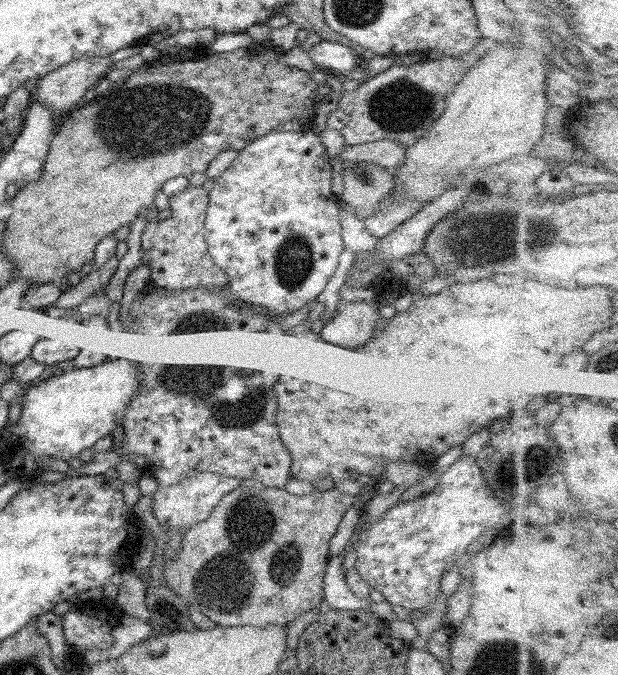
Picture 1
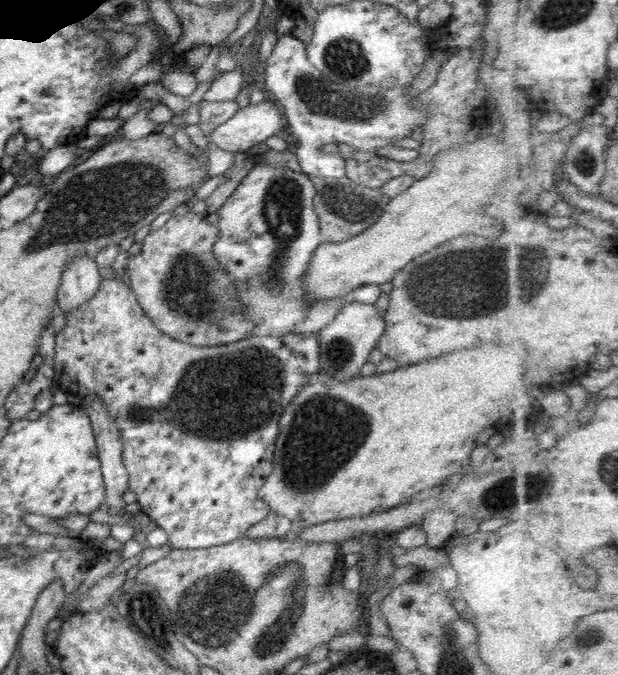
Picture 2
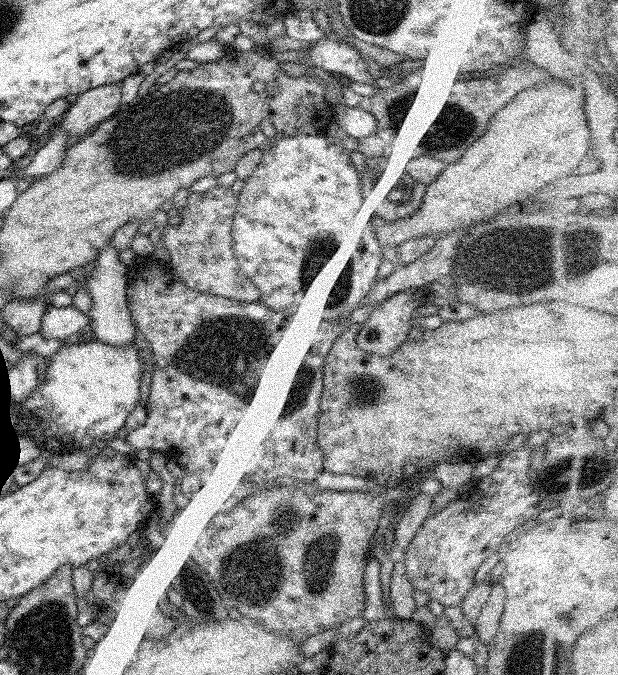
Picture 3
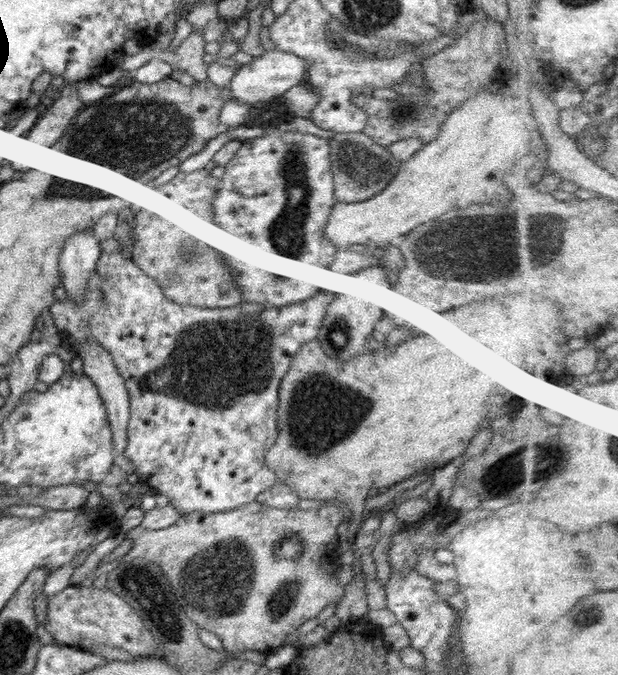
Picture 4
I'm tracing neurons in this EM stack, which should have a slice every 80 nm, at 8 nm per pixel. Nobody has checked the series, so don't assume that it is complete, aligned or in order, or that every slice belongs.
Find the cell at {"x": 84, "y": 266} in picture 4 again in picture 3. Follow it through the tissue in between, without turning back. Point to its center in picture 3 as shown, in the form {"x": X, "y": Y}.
{"x": 110, "y": 321}

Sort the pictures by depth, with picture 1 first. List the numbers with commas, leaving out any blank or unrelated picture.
1, 3, 4, 2

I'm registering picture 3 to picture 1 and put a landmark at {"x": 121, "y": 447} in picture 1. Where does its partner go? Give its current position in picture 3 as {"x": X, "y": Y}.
{"x": 149, "y": 427}

